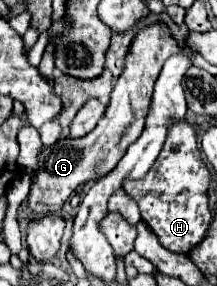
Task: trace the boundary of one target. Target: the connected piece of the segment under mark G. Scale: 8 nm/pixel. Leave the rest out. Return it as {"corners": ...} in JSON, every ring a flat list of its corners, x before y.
{"corners":[[151,24,139,30,127,54,123,74,111,92,111,102,99,124,83,138,59,140,51,148,43,148,43,152,39,154,39,170,29,192,29,208,33,214,51,214,55,210,61,210,63,202,79,184,95,180,99,174,107,174,107,170,113,170,129,144,133,144,141,136,145,118,149,114,153,82,157,80,165,58,169,58,173,50,177,50,177,42,171,38,165,24]]}

